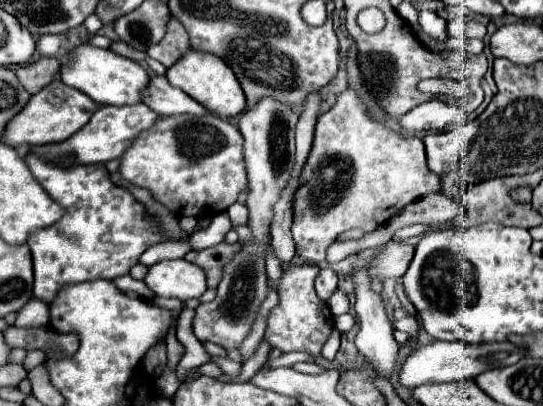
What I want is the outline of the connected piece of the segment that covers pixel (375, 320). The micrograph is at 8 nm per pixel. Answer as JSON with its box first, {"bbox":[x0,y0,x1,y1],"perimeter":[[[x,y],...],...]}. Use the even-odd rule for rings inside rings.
{"bbox":[349,266,399,376],"perimeter":[[[353,266],[349,276],[355,284],[355,312],[357,312],[357,318],[359,318],[359,332],[357,332],[357,338],[355,338],[355,346],[385,376],[395,368],[395,356],[397,356],[399,344],[393,338],[391,322],[387,318],[381,296],[371,290],[371,278],[367,274],[367,268],[365,266]]]}

